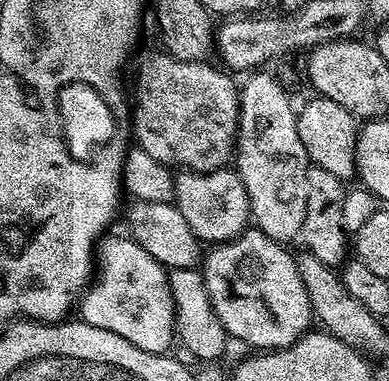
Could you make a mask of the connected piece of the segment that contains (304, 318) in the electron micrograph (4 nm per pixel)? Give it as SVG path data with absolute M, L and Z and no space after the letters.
M248 228L238 238L212 245L208 250L211 251L206 251L201 262L201 273L213 312L217 312L228 335L240 337L256 351L266 352L292 346L312 329L309 296L286 245L273 241L258 228Z

